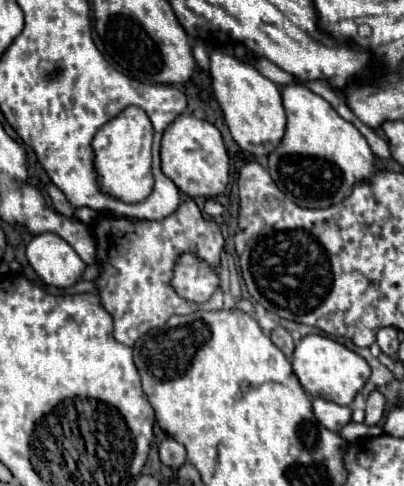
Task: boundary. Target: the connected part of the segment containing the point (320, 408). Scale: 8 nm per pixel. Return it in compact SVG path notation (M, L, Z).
M311 398L311 406L313 406L315 418L333 432L339 432L347 422L351 422L349 406L337 406L335 402L325 398Z

